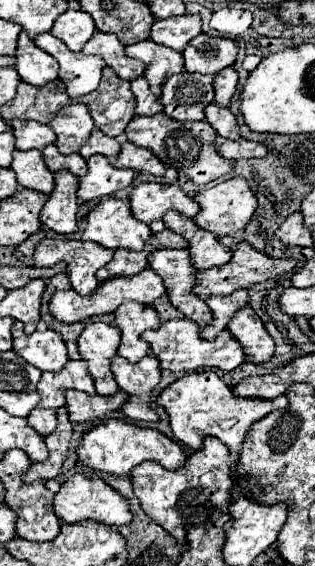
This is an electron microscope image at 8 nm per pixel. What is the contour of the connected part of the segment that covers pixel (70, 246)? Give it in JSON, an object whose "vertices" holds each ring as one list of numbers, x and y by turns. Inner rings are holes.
{"vertices":[[42,240,32,256,34,266,52,266,56,262,66,262,66,274,72,288,86,296,100,282,96,280,96,270,112,260,114,252,100,248,100,244,80,242,80,240]]}

